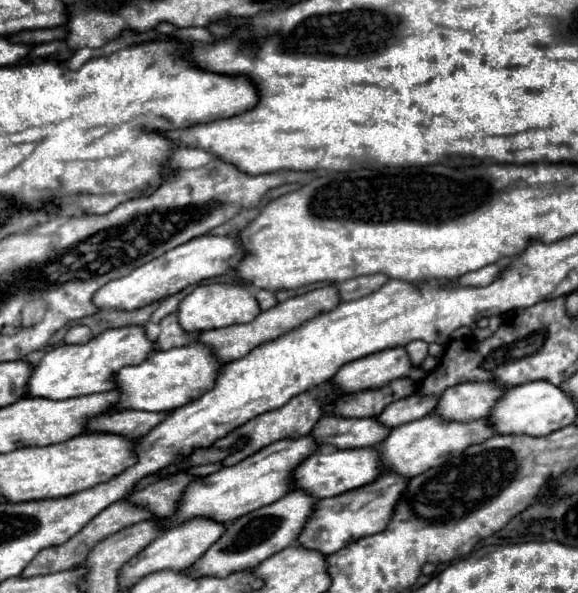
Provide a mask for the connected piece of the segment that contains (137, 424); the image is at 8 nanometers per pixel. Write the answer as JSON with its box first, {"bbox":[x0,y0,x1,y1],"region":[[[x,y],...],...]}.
{"bbox":[89,410,171,438],"region":[[[121,410],[119,414],[103,414],[97,420],[89,422],[89,432],[113,432],[113,434],[121,434],[121,436],[127,436],[127,438],[141,438],[141,436],[149,434],[169,414],[171,412],[167,412],[167,414],[147,414],[143,410]]]}

